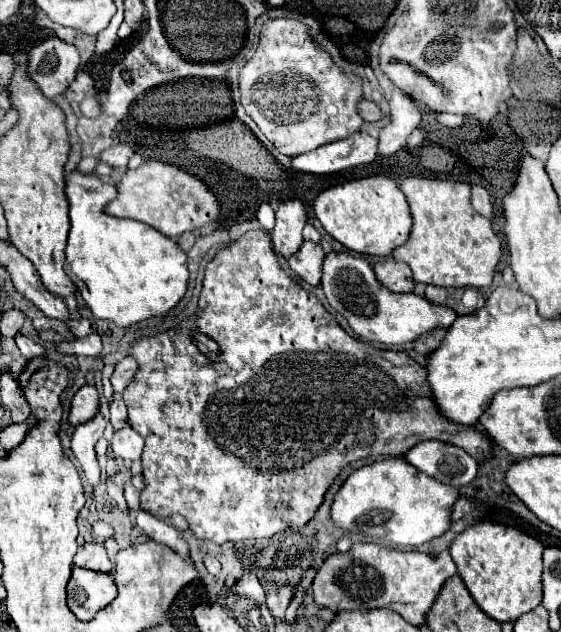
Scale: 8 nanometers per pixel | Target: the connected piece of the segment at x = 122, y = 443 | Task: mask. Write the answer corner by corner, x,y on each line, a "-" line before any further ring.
123,427
119,431
115,431
113,439
111,439
111,449
115,455
119,455
125,461
137,461
141,459
143,453
143,437
139,433
135,433
135,429
131,427

